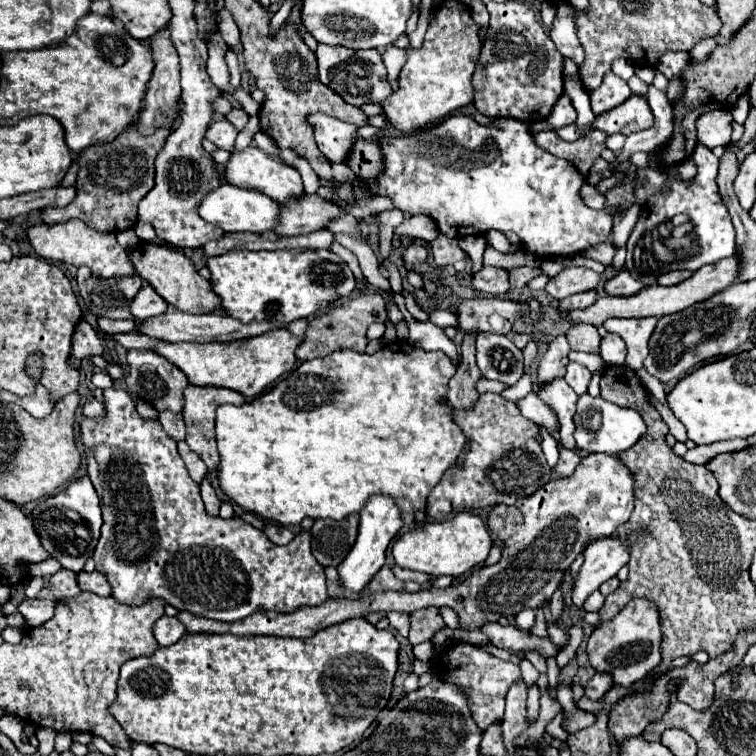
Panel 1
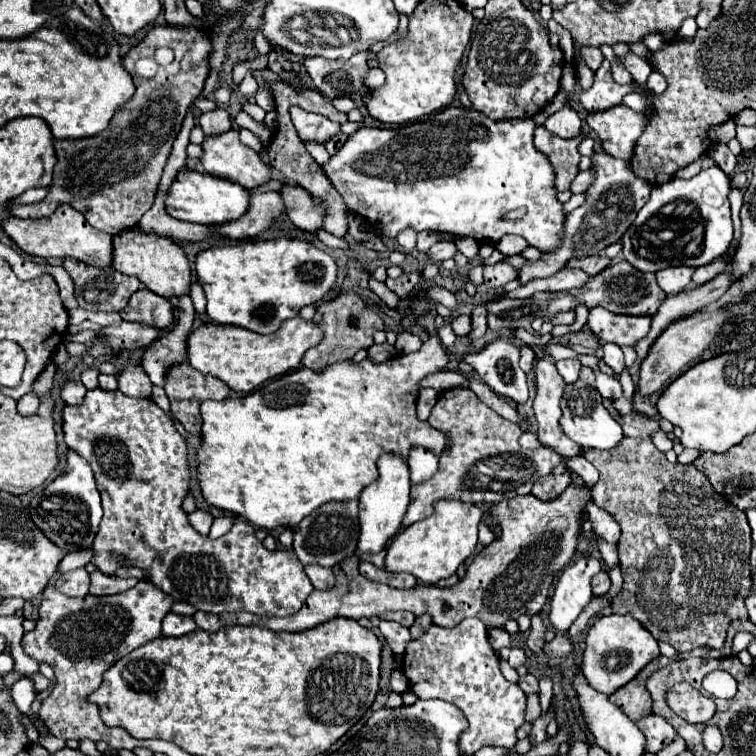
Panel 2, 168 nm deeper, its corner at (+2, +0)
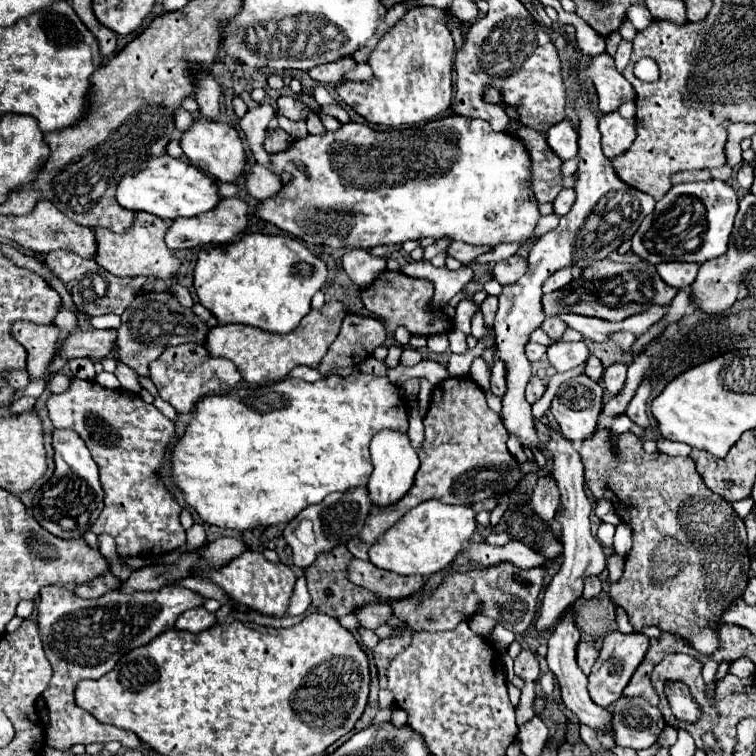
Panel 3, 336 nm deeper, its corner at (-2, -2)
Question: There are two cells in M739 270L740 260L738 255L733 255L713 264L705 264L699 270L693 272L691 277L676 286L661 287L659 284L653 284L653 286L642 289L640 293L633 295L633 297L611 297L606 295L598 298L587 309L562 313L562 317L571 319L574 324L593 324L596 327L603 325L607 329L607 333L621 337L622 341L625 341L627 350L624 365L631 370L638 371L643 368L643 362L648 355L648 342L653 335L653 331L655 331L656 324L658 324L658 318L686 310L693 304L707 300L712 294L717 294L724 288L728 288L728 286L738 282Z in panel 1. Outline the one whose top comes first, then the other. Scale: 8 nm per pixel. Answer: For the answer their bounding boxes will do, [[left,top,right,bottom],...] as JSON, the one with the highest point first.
[[562,255,740,327],[603,317,658,371]]

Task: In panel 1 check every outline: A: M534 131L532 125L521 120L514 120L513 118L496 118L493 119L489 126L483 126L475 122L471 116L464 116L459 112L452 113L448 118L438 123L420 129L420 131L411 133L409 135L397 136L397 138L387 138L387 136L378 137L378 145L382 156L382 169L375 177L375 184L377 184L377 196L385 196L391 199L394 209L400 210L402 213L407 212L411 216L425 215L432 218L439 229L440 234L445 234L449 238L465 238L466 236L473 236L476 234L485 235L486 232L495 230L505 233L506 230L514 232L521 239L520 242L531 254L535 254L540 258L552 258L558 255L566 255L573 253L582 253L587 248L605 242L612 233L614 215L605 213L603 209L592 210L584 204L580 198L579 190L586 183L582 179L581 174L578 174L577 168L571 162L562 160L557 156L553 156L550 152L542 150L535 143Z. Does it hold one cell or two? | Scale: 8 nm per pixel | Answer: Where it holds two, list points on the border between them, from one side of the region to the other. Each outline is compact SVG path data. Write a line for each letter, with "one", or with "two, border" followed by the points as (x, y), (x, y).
A: one

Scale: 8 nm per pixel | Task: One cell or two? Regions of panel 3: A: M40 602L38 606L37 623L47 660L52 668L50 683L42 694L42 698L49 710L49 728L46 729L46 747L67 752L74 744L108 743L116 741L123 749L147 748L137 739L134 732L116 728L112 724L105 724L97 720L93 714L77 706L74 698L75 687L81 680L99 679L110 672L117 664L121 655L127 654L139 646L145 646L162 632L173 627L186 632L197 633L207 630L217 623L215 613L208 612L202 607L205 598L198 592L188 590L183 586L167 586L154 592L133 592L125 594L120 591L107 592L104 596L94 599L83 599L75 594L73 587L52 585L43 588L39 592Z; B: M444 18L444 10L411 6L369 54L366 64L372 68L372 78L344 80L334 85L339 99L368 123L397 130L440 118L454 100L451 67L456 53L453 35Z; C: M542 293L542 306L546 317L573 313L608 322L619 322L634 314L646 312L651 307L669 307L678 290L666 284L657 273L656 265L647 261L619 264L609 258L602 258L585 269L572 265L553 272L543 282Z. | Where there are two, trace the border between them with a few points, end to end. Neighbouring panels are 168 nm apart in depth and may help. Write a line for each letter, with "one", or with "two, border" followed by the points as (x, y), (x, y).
A: two, border (201, 607), (196, 606), (185, 610), (175, 620), (175, 626)
B: one
C: two, border (582, 269), (578, 278), (573, 279), (563, 287), (544, 294)

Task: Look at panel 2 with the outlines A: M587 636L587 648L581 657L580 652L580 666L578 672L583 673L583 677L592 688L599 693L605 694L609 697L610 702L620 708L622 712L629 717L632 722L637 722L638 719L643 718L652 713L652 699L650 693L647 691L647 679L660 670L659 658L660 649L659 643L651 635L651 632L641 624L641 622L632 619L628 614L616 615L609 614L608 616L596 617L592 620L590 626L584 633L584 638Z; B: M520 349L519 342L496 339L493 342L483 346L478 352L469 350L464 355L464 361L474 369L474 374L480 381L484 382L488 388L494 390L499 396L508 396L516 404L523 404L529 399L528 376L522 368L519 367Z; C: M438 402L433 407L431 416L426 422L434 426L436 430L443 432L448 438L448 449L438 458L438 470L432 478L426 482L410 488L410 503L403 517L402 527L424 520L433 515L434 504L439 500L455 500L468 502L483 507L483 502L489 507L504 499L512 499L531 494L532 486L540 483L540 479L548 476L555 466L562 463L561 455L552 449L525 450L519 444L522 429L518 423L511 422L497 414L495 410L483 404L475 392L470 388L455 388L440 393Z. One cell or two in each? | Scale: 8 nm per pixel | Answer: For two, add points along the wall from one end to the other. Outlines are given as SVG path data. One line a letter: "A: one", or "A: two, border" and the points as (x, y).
A: two, border (658, 657), (651, 660), (629, 681), (607, 696)
B: one
C: one

